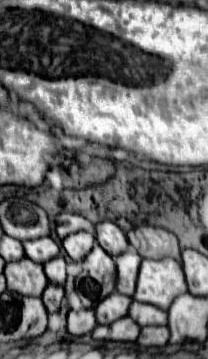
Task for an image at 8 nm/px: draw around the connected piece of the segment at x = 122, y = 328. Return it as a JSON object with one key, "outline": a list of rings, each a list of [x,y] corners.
{"outline":[[[124,316],[122,320],[110,326],[96,326],[92,332],[94,340],[114,340],[114,342],[134,342],[140,334],[140,326],[130,318]]]}

